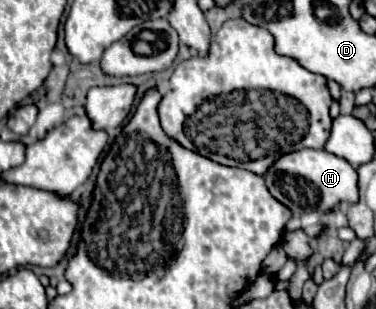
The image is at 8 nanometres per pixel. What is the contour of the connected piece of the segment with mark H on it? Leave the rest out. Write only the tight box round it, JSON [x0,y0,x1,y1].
[264,148,358,216]

